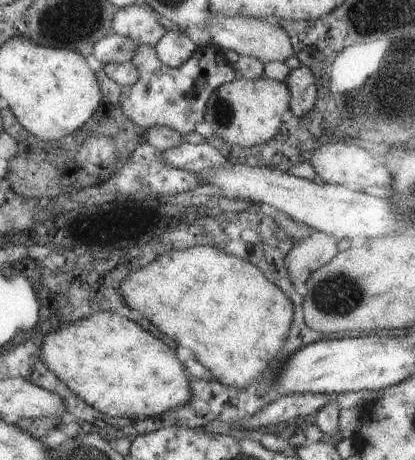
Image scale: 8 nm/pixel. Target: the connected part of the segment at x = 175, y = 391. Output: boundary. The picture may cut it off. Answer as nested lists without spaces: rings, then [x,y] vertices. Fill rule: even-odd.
[[[93,313],[62,325],[60,331],[52,331],[44,337],[38,357],[44,362],[46,369],[65,383],[72,393],[106,415],[131,419],[134,416],[140,419],[160,416],[167,409],[184,405],[191,396],[189,373],[176,356],[176,350],[154,337],[153,333],[147,333],[139,323],[117,313]]]

